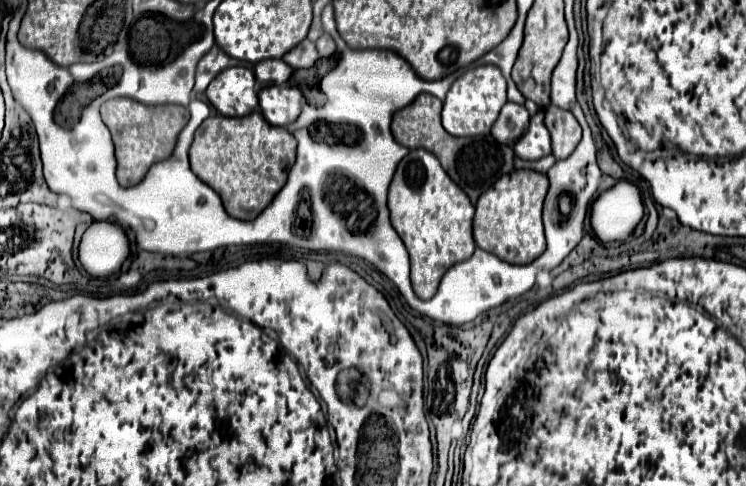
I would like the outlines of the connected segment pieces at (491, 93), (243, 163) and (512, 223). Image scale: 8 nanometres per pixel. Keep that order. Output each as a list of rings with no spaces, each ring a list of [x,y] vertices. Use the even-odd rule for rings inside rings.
[[[482,65],[476,69],[468,69],[452,83],[444,99],[442,125],[454,137],[488,135],[504,103],[506,103],[506,79],[496,65]]]
[[[254,111],[246,117],[208,117],[196,131],[194,143],[190,147],[190,165],[192,171],[210,185],[216,193],[220,193],[224,209],[228,215],[240,221],[252,221],[256,219],[274,199],[274,195],[284,187],[288,179],[288,171],[296,161],[296,139],[292,133],[288,133],[284,127],[270,125],[262,113]]]
[[[518,169],[500,177],[476,203],[474,239],[476,245],[506,263],[532,263],[546,249],[542,229],[542,203],[548,193],[548,177],[538,171]]]

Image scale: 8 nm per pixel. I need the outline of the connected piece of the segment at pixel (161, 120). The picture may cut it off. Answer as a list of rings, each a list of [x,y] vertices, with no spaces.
[[[116,97],[106,101],[100,107],[102,121],[112,133],[112,141],[116,145],[116,159],[118,159],[118,181],[122,187],[132,187],[140,183],[146,171],[172,155],[176,147],[176,139],[180,131],[186,127],[190,113],[182,105],[142,105],[138,101],[130,101],[126,97]]]

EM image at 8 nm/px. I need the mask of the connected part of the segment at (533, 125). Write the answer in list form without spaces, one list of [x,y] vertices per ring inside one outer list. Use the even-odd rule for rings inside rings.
[[[538,111],[536,115],[530,117],[530,127],[524,133],[524,137],[514,145],[514,153],[516,157],[528,161],[536,161],[552,153],[550,133],[544,125],[544,111]]]

